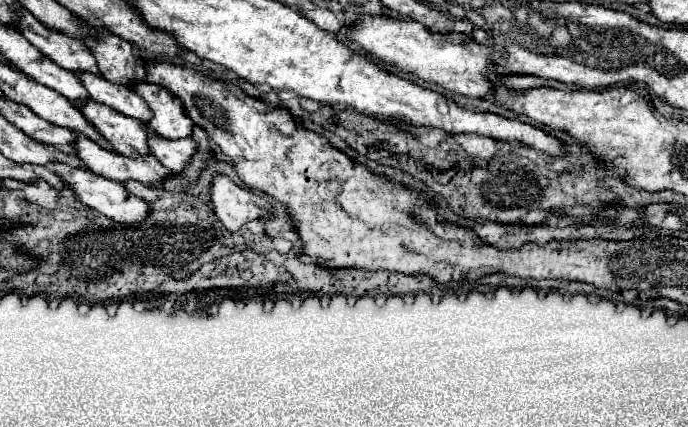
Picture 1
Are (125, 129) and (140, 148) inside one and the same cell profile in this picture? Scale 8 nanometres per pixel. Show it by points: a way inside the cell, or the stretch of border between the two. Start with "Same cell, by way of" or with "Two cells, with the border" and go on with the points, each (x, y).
Same cell, by way of (138, 135)

